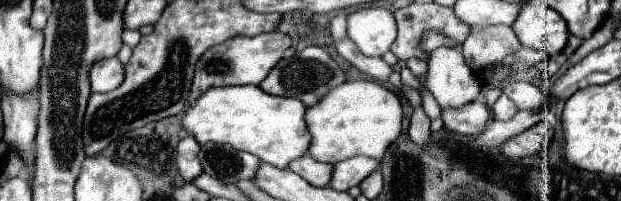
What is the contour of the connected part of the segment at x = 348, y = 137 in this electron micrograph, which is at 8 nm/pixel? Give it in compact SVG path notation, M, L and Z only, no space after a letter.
M345 81L335 87L323 101L309 107L305 113L311 145L307 153L321 163L336 164L349 157L365 155L381 159L387 145L401 133L401 101L375 81Z

